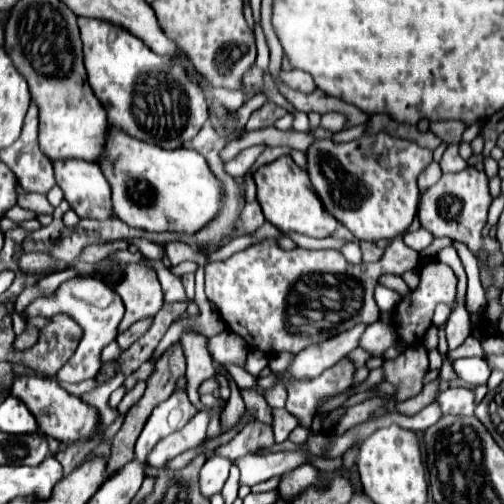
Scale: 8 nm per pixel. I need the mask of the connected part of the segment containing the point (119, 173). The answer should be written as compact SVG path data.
M109 127L105 157L97 163L111 185L113 215L129 227L145 231L195 233L207 225L221 207L221 183L211 173L207 161L191 149L161 149L129 137L117 127Z

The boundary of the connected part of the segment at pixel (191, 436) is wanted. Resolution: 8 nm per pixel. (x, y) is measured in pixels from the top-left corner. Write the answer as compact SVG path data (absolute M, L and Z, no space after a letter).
M197 413L189 423L187 427L183 427L181 431L161 439L157 443L157 447L149 453L147 457L147 463L151 467L163 467L167 461L171 461L173 457L177 457L179 453L187 451L187 449L193 449L193 445L199 445L201 443L201 437L205 437L205 431L207 431L207 423L209 423L209 413Z

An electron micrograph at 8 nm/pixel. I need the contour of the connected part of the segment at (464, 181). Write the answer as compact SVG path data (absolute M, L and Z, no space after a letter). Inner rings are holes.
M467 167L459 173L445 173L429 191L421 195L419 221L421 221L421 227L433 233L435 237L453 237L465 243L473 253L479 247L493 251L499 247L497 239L481 235L481 229L487 223L487 211L492 201L489 195L488 177L484 171Z

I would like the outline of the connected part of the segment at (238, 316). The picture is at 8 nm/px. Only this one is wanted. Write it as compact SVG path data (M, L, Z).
M401 235L389 241L381 261L359 263L359 265L347 263L345 257L335 249L313 251L313 249L295 247L291 251L283 251L277 247L275 241L267 239L259 245L253 245L245 251L231 255L225 261L207 263L205 265L205 291L207 291L209 301L219 307L219 315L225 321L225 325L233 333L241 335L249 349L259 349L267 353L269 357L273 357L281 351L299 353L311 343L319 343L337 333L349 331L357 323L365 323L365 325L375 323L381 313L373 299L373 291L379 277L385 273L401 276L407 269L415 269L417 261L419 261L419 253L409 249L403 243Z

